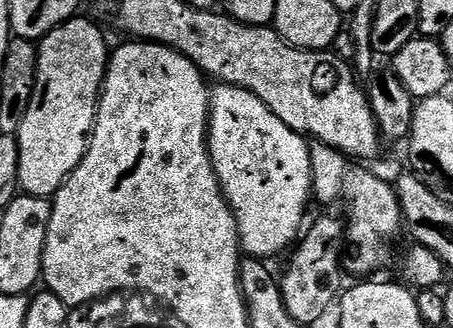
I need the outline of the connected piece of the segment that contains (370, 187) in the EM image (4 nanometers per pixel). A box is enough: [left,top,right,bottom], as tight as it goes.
[309,142,403,277]

